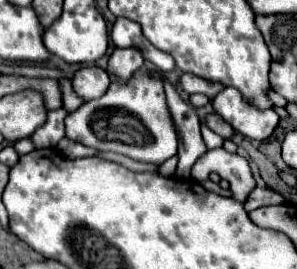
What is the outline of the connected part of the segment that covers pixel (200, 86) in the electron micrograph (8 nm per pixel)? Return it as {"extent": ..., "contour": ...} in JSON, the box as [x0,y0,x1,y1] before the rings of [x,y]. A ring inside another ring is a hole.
{"extent":[178,73,224,99],"contour":[[[184,73],[184,75],[180,77],[178,85],[180,85],[180,89],[186,91],[188,95],[192,95],[192,93],[204,93],[204,95],[208,95],[210,99],[224,87],[224,85],[220,85],[220,83],[204,81],[204,79],[200,79],[200,77],[192,75],[192,73]]]}

